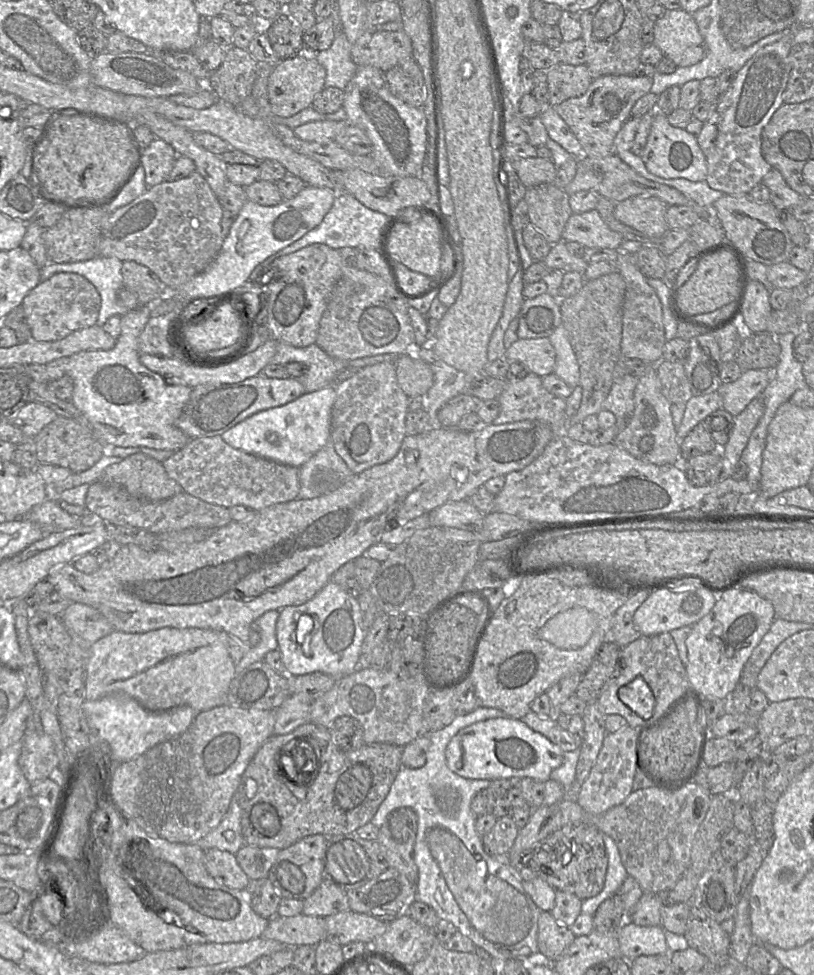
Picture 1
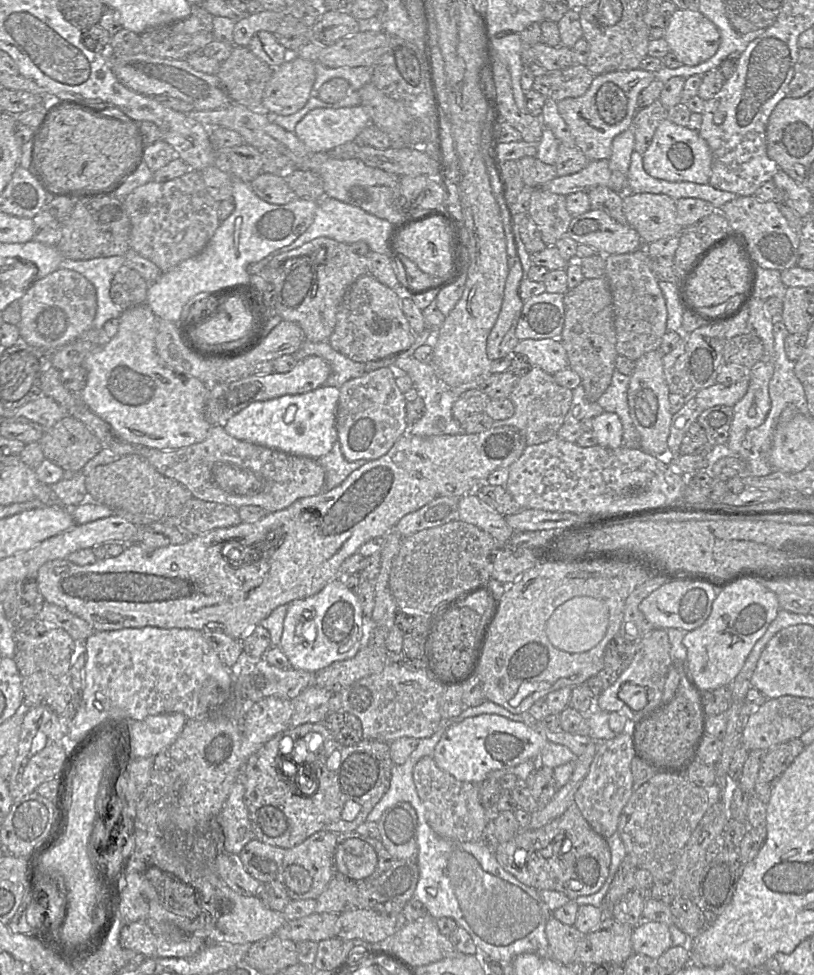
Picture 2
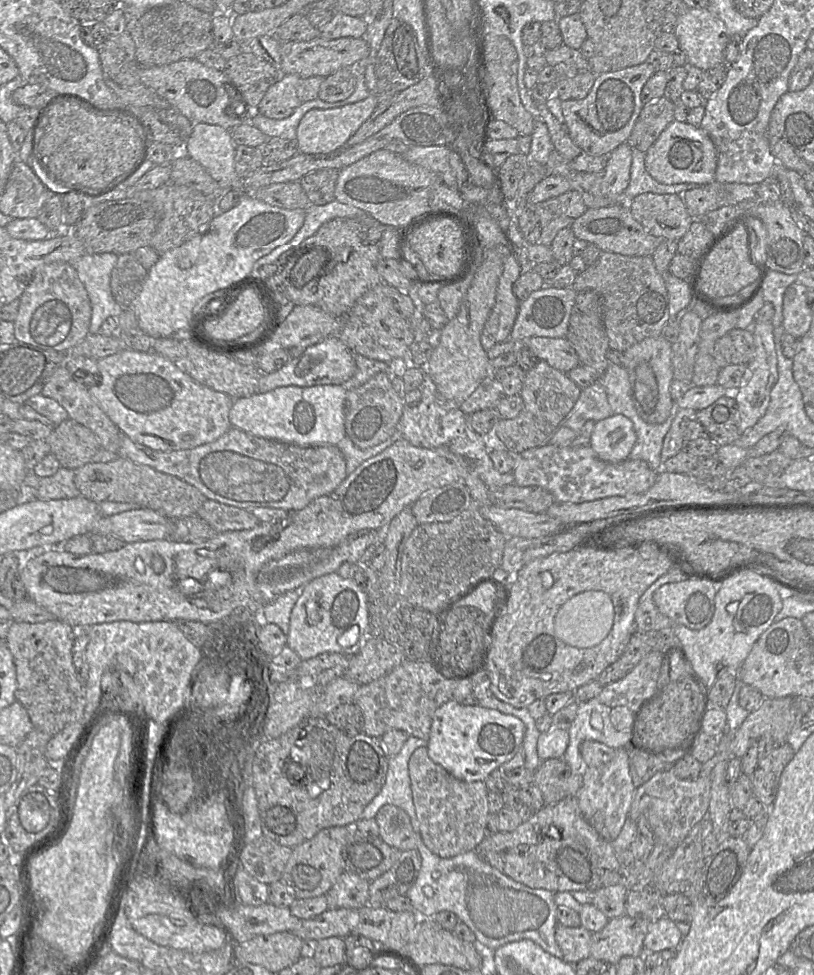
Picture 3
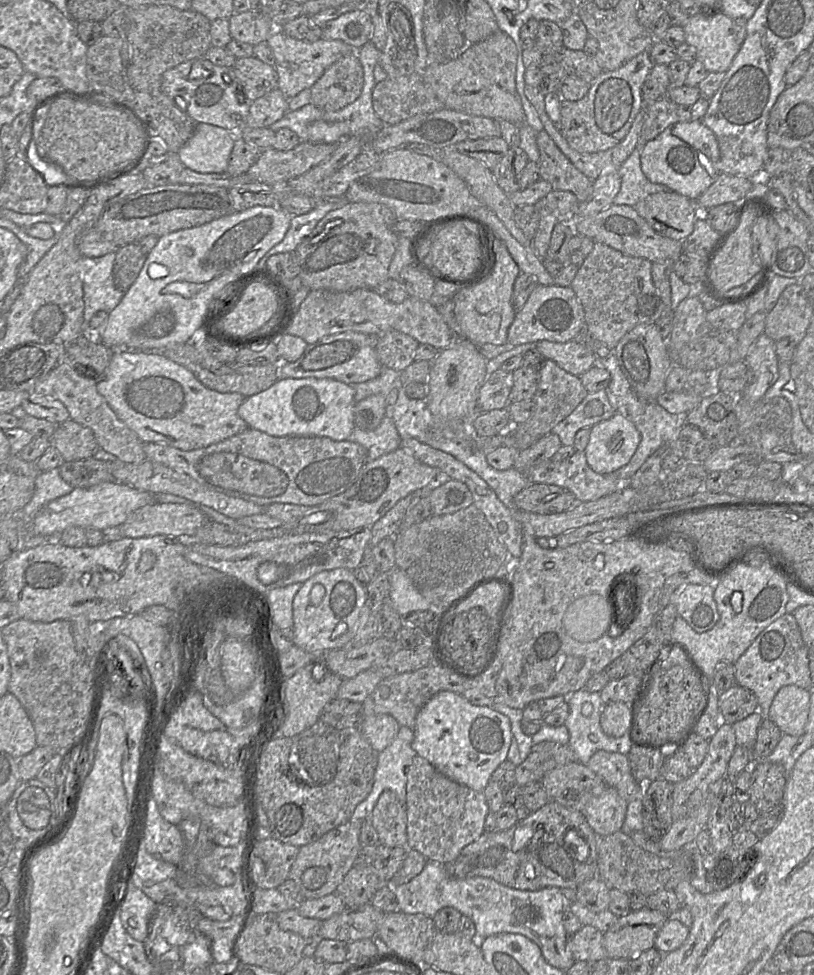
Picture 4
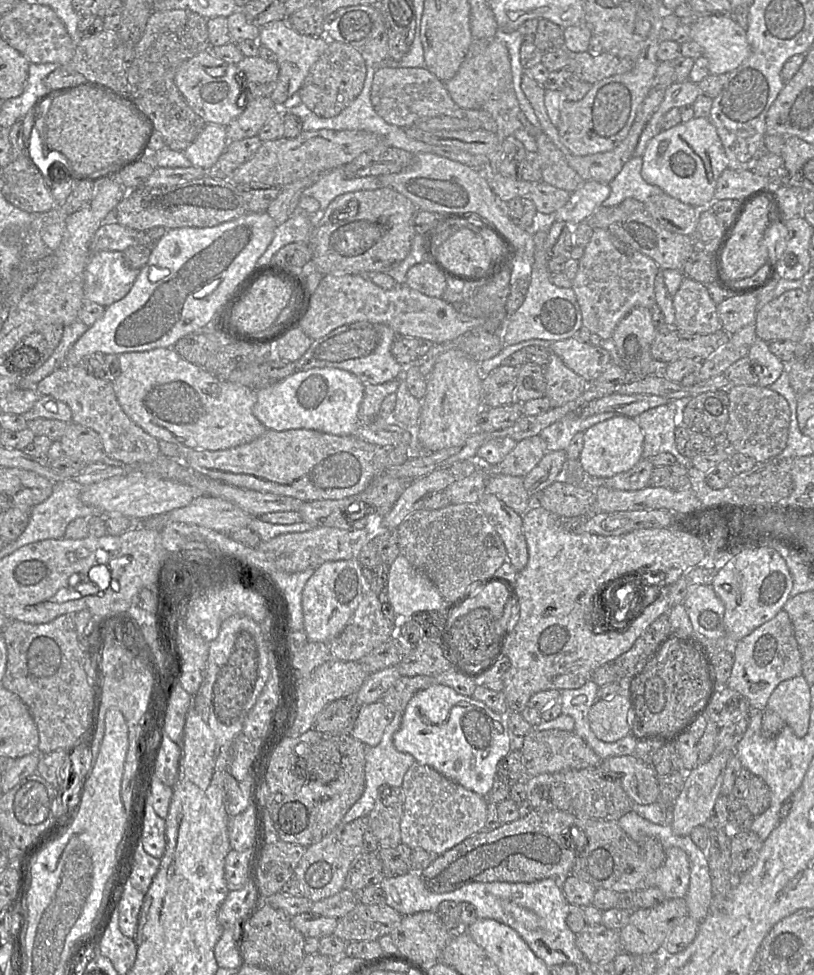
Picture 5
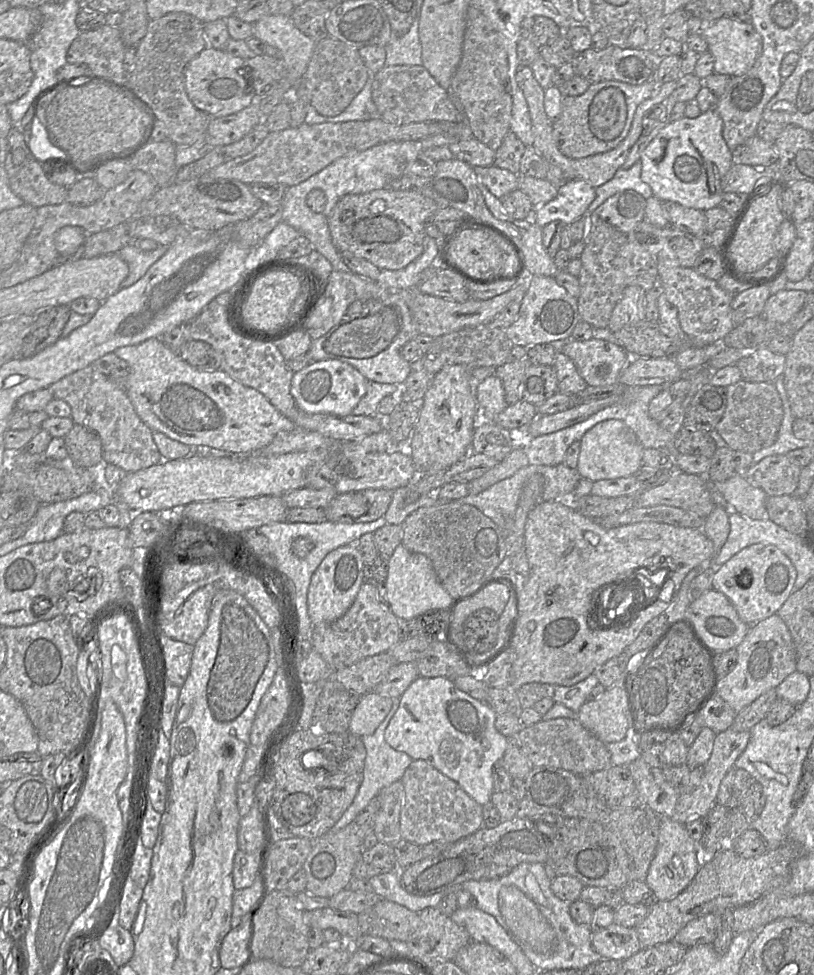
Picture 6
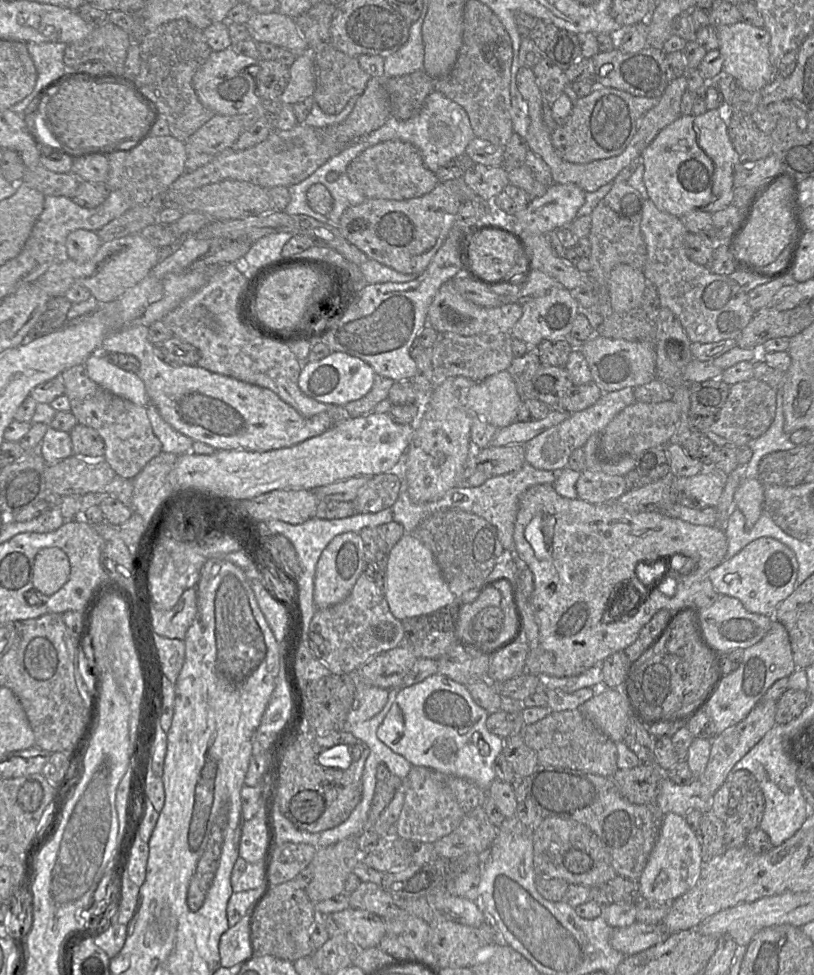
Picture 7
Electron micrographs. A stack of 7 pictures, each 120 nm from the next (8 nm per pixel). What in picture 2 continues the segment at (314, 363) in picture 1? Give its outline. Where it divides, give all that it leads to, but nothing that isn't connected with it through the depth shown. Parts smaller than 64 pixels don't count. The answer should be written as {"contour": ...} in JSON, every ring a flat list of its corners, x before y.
{"contour":[[305,340,299,350,293,354,298,362,308,356,323,358,331,368,330,375,323,386,340,388,345,382,361,377,365,372,365,363,355,362,338,351,328,342,313,343]]}

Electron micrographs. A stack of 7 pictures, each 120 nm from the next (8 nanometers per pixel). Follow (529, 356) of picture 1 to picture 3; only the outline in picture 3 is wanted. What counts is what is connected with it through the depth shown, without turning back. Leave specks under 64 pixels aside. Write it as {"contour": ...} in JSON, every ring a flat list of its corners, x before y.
{"contour":[[534,336,528,338,524,345,534,353,539,360,546,361,551,367,567,373,580,365,579,357,564,338]]}

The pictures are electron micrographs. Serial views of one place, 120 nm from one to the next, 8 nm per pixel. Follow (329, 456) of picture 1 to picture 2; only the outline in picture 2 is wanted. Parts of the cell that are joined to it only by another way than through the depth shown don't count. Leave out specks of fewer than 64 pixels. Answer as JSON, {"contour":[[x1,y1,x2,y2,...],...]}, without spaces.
{"contour":[[338,440,326,455,318,458,317,461,325,472,324,491,329,491,340,485,350,473,368,462,366,459,346,460]]}

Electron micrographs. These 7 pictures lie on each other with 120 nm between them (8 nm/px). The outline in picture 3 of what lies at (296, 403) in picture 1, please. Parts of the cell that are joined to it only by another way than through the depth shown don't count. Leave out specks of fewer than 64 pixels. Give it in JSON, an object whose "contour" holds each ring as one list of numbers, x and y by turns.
{"contour":[[316,385,311,387,283,386,265,393,234,399,229,412,232,427,254,436,294,444,301,447,337,445,345,436,344,404,347,391,342,385]]}

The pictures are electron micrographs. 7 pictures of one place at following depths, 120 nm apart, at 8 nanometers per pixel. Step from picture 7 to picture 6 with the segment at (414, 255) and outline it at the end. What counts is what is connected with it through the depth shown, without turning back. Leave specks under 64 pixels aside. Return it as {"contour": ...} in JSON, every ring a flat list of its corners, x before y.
{"contour":[[383,188,364,194,347,194,342,197,327,216,328,227,334,246,345,259,363,258,380,270,399,270,418,258,424,249,427,236,425,224,427,219,439,209,437,203,425,197,416,189]]}

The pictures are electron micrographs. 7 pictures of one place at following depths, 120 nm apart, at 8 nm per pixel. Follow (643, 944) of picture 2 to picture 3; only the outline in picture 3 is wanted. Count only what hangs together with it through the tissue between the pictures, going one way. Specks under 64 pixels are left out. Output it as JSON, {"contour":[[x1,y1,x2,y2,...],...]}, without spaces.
{"contour":[[658,915,651,920,644,939,645,952,656,952,665,949,677,949,684,936,677,924,670,918]]}

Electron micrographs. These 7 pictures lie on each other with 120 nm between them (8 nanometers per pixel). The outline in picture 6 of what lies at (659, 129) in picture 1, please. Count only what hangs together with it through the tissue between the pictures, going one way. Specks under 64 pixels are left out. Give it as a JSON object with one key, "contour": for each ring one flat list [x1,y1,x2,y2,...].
{"contour":[[716,110,702,112,698,117,682,117,670,121,643,150,641,180,648,184,654,197,660,201,671,201,701,211,717,207,724,194,723,179,733,164,733,154,723,134,723,121]]}

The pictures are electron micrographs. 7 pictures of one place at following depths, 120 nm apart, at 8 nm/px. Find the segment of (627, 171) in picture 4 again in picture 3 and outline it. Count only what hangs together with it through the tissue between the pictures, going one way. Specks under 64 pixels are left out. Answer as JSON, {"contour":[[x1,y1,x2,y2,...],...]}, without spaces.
{"contour":[[633,148,629,183,622,195,622,201,631,200,642,193,678,194,698,187,696,184,663,184,652,178,645,169,644,153]]}

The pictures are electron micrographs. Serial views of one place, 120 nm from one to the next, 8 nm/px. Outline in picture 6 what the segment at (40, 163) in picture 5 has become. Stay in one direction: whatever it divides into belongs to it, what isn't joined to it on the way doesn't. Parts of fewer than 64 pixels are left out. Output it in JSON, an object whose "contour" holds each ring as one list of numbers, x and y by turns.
{"contour":[[36,114,33,116,31,128,27,134,27,145,34,159,41,163,49,160,51,162,61,160,64,163,70,163,67,153,50,142,47,131]]}

